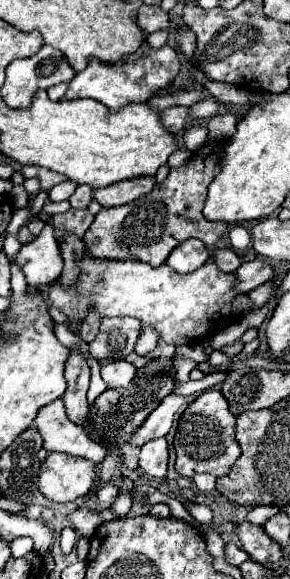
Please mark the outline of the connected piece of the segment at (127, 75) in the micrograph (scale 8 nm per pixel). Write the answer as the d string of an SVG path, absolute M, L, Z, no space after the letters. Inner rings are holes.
M145 44L141 50L137 50L137 54L131 54L129 58L125 58L125 62L117 62L117 66L101 66L101 62L95 62L95 58L89 58L87 68L75 74L63 98L65 100L93 98L105 104L111 112L117 112L131 102L147 102L157 88L169 86L177 76L177 72L179 72L179 58L173 48L163 46L155 50L149 44Z

